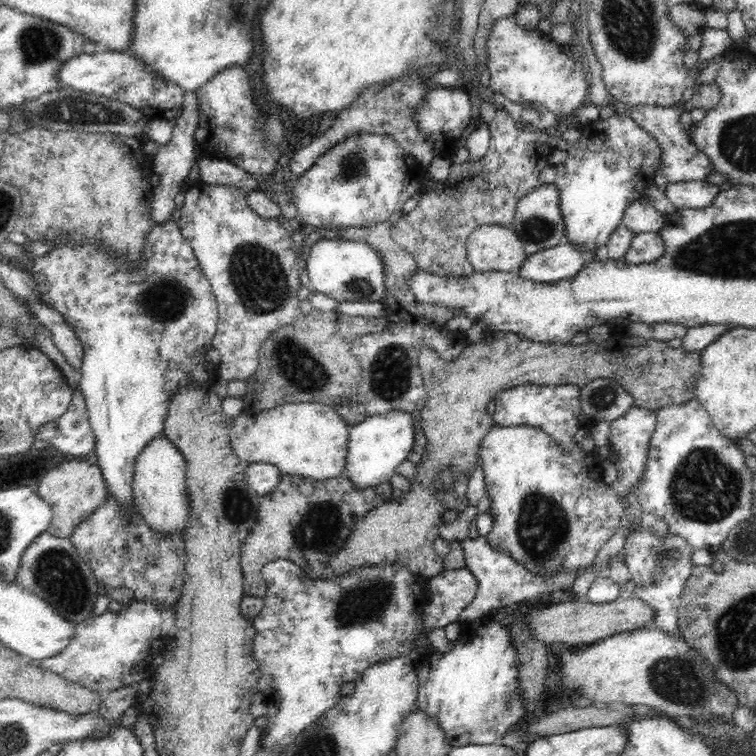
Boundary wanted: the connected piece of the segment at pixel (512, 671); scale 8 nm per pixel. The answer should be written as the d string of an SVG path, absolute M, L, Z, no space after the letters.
M498 613L497 615L487 614L483 618L464 623L462 624L460 638L452 644L452 650L448 650L448 652L444 652L444 654L436 650L434 654L429 654L424 658L418 659L417 672L419 692L416 709L426 713L426 715L430 715L430 717L434 717L434 719L438 719L440 729L444 731L446 741L450 742L450 746L452 747L461 747L462 745L469 744L497 744L502 736L510 732L510 726L519 722L520 718L524 716L527 703L520 695L520 690L518 688L518 650L514 647L510 639L509 628L500 623L500 618L502 618L502 613Z

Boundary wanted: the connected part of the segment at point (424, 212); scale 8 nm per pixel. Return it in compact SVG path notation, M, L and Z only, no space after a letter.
M498 109L488 125L492 138L485 156L477 162L453 164L447 180L437 182L430 191L422 191L415 210L400 214L391 230L394 242L414 257L419 270L456 278L470 276L475 270L467 259L467 236L484 224L511 226L518 201L542 185L539 178L543 169L538 166L536 146L542 130L520 128L504 109Z

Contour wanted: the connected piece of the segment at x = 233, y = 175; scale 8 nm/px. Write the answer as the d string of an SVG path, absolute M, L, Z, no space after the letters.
M205 157L198 166L200 180L208 185L230 186L244 188L246 191L257 191L259 178L252 176L246 170L232 163L219 159Z

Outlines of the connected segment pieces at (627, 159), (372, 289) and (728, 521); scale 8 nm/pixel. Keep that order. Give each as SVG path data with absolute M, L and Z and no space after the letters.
M618 112L607 119L599 119L588 124L579 137L568 148L568 159L559 164L555 186L560 196L560 208L566 224L567 234L564 241L588 247L588 251L596 251L608 242L610 235L623 223L623 217L630 202L645 198L644 190L654 184L656 174L661 174L662 150L658 139L650 135L646 129L638 127L633 118L626 112Z
M320 239L308 248L306 259L307 283L312 292L320 292L338 303L356 300L378 302L386 297L384 261L368 243L355 240Z
M695 398L689 400L686 403L680 405L670 405L659 408L657 411L657 423L655 432L650 437L650 446L648 446L648 456L646 456L646 468L644 468L644 478L642 478L642 484L638 488L637 500L644 512L650 512L655 518L664 518L664 521L668 523L668 530L674 535L680 535L686 542L690 543L692 550L700 550L701 548L708 549L710 551L718 550L721 546L721 542L726 538L726 535L732 527L735 527L739 522L748 520L751 517L754 495L752 495L753 488L753 472L746 465L744 461L745 456L736 442L722 436L722 434L715 428L715 424L711 421L711 416L708 411L700 404Z

